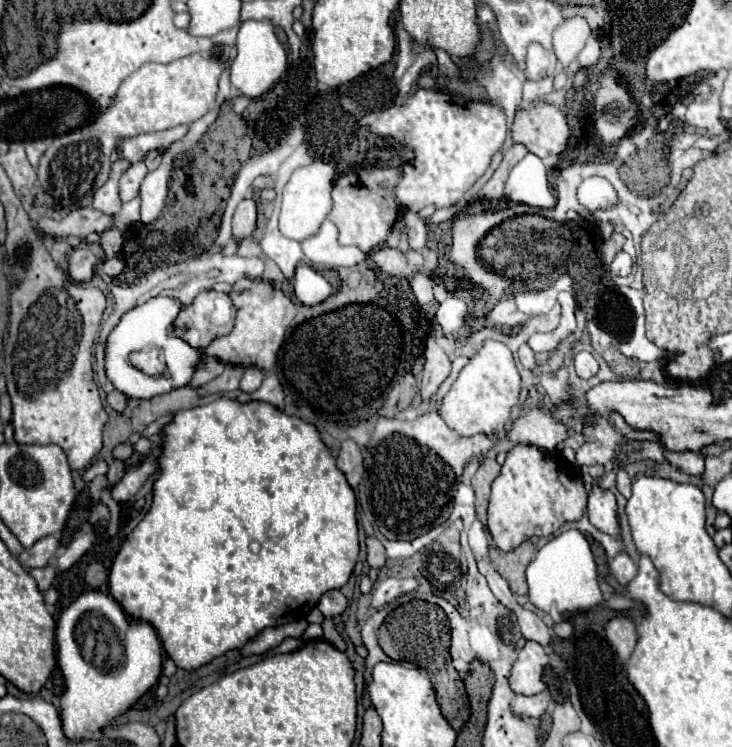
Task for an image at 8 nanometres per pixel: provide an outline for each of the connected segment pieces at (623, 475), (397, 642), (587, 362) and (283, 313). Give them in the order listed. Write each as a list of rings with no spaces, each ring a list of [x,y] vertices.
[[[620,469],[620,471],[618,471],[618,477],[616,477],[616,485],[618,485],[618,491],[620,491],[624,497],[628,497],[628,495],[630,495],[630,487],[632,487],[632,481],[630,481],[630,477],[628,477],[628,473],[626,473],[624,469]]]
[[[410,601],[406,605],[400,605],[380,625],[378,641],[390,659],[408,661],[408,663],[414,663],[426,669],[428,677],[434,683],[436,699],[438,699],[442,713],[448,717],[450,725],[456,731],[460,731],[470,717],[470,703],[468,703],[468,695],[464,689],[464,681],[458,675],[458,671],[452,667],[450,625],[448,625],[446,613],[438,609],[438,605],[432,605],[428,601]]]
[[[582,351],[574,357],[574,365],[576,365],[576,371],[598,371],[598,363],[596,363],[594,355],[586,353],[586,351]]]
[[[246,279],[234,283],[234,291],[230,293],[238,313],[236,323],[228,335],[216,337],[204,349],[206,355],[220,359],[222,363],[244,365],[244,367],[258,367],[258,369],[274,369],[278,347],[284,339],[284,331],[292,317],[296,315],[292,299],[284,295],[284,291],[270,283],[248,283]]]

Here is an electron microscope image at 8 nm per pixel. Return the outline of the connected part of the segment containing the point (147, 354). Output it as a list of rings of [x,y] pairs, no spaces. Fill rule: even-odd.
[[[158,349],[132,353],[132,365],[136,365],[138,369],[144,369],[144,373],[152,373],[152,375],[164,373],[164,365],[158,359]]]

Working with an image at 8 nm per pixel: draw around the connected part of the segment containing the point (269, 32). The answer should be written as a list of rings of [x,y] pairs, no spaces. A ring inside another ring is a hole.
[[[244,21],[238,31],[236,49],[238,53],[230,65],[230,81],[242,95],[250,99],[256,99],[266,93],[286,71],[286,51],[276,39],[274,27],[268,21]]]

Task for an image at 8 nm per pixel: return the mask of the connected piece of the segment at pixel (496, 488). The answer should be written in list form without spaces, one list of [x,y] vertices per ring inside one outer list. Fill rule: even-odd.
[[[516,445],[514,449],[508,451],[502,471],[492,483],[492,493],[488,501],[488,531],[500,551],[506,551],[506,553],[514,551],[520,543],[532,537],[550,537],[558,533],[564,523],[574,523],[582,519],[586,511],[586,497],[588,495],[584,489],[584,481],[580,477],[578,479],[568,477],[564,471],[558,469],[556,461],[550,455],[542,453],[540,449],[530,445]]]

